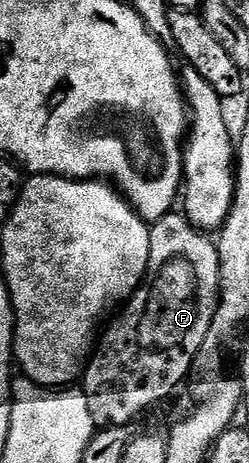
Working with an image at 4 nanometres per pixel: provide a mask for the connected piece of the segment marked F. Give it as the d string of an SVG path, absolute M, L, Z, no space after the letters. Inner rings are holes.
M169 213L161 219L155 220L150 227L150 261L148 262L148 272L144 275L144 282L132 294L131 299L123 304L122 310L119 312L121 315L109 325L108 332L106 332L106 327L102 335L102 342L95 348L94 354L89 359L82 376L82 390L86 397L86 405L90 409L90 417L94 417L97 428L128 427L132 425L132 422L143 411L148 411L151 407L158 406L167 395L175 393L176 386L188 374L193 374L196 354L200 352L206 337L210 333L210 325L214 321L214 313L218 304L220 304L220 262L218 261L218 249L215 242L205 232L201 231L199 227L194 227L188 220L188 216L183 213Z

